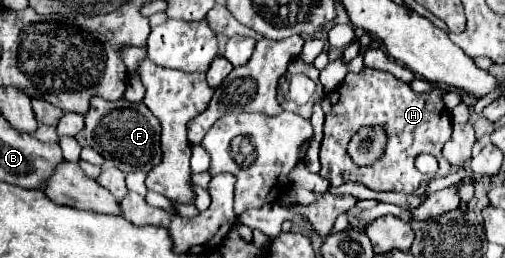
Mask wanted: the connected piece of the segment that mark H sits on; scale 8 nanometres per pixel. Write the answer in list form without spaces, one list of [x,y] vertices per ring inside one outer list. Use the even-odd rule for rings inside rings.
[[[366,67],[362,73],[348,73],[344,81],[324,99],[324,139],[320,147],[320,177],[328,179],[332,187],[346,181],[356,181],[372,191],[398,191],[416,193],[424,181],[422,173],[416,171],[414,159],[420,153],[438,157],[440,177],[450,173],[450,163],[442,155],[442,145],[452,135],[452,119],[442,101],[446,89],[434,87],[428,93],[414,93],[406,83],[394,75]],[[362,125],[384,125],[388,131],[386,153],[372,167],[356,167],[346,155],[350,137]]]

